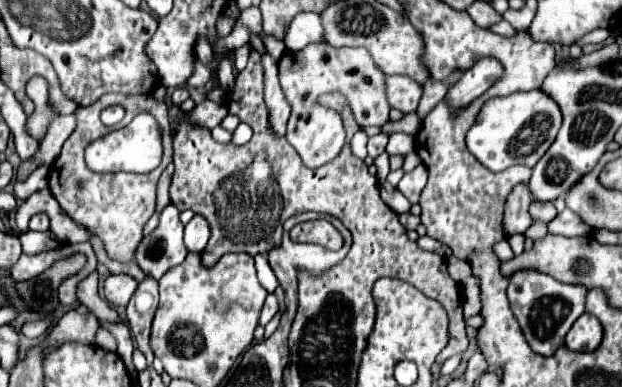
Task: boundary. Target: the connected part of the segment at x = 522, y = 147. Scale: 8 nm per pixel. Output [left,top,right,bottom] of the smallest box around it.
[467,89,559,173]

